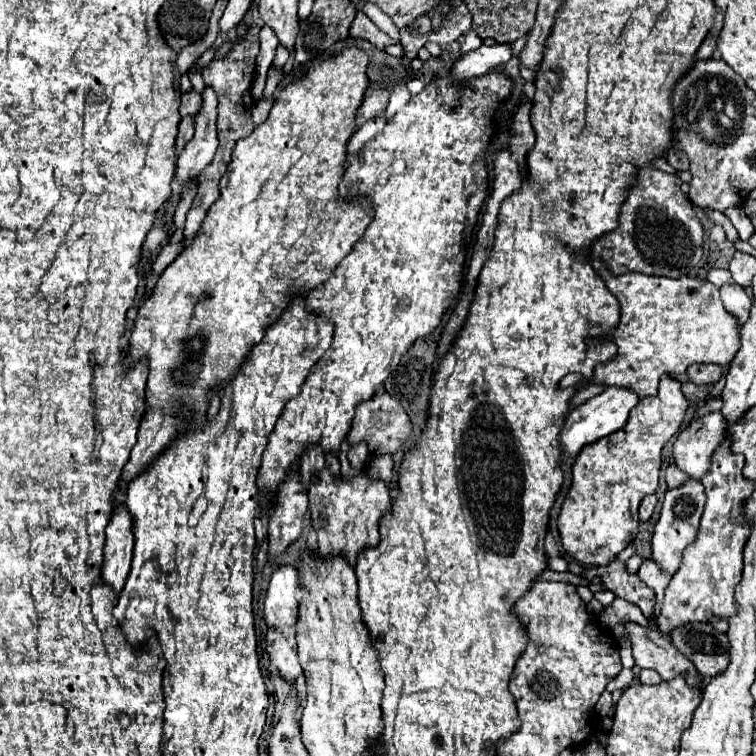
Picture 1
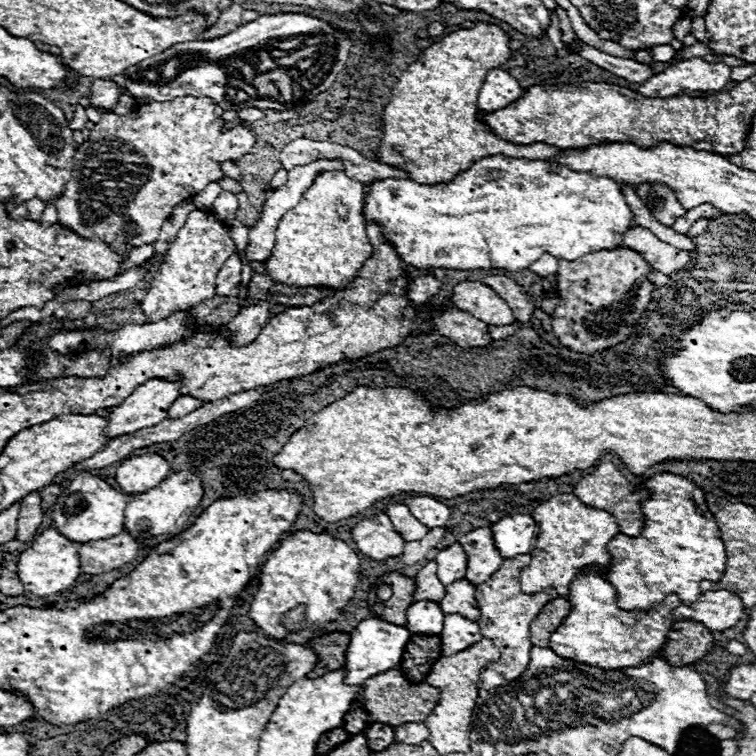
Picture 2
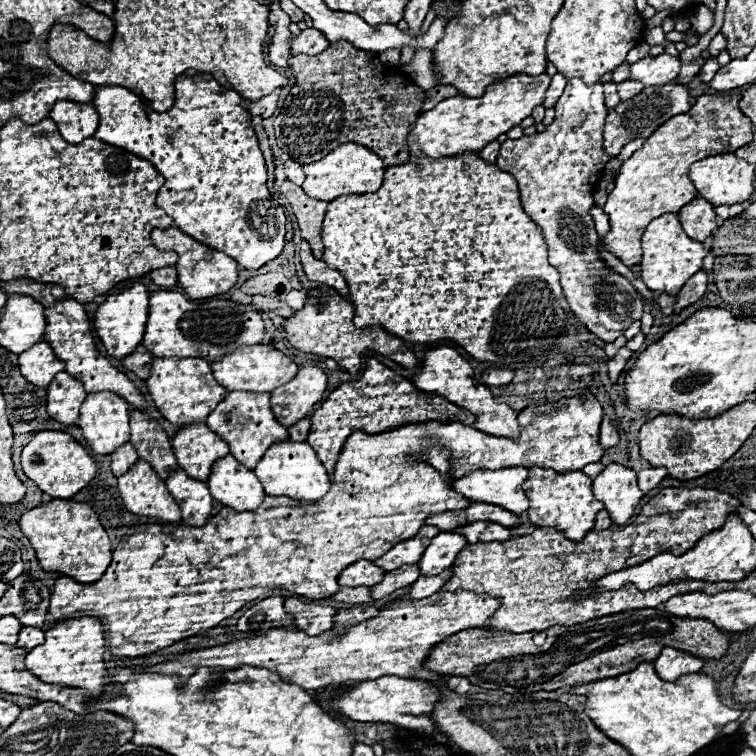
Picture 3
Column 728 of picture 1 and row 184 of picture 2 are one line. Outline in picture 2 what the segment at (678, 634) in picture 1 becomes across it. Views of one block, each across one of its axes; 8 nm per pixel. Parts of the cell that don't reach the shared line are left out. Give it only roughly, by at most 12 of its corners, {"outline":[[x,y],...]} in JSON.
{"outline":[[662,184],[640,186],[638,196],[650,214],[672,226],[686,210]]}

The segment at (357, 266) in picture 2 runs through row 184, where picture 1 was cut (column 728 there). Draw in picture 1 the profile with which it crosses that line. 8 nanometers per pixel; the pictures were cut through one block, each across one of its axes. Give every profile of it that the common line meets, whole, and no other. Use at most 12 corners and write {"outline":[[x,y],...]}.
{"outline":[[600,278],[618,356],[592,384],[654,396],[664,374],[730,364],[740,324],[708,280]]}

